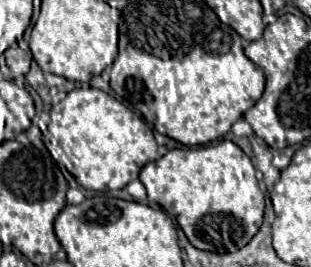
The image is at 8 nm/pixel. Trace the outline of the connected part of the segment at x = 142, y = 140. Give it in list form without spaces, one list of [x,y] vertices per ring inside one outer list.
[[[76,88],[68,92],[64,100],[54,104],[50,110],[48,132],[49,137],[44,137],[43,140],[53,160],[58,165],[64,166],[80,186],[96,192],[124,188],[130,180],[138,178],[144,164],[158,160],[156,140],[144,118],[98,88]]]

